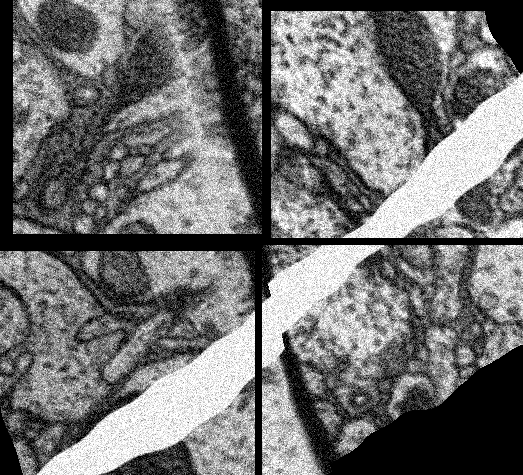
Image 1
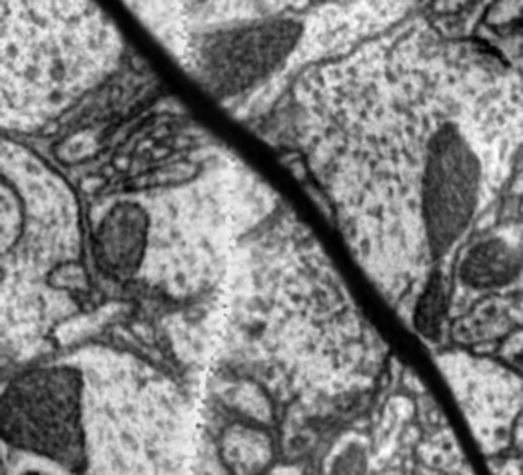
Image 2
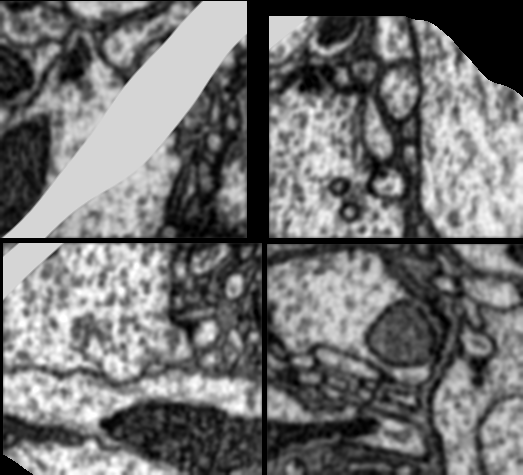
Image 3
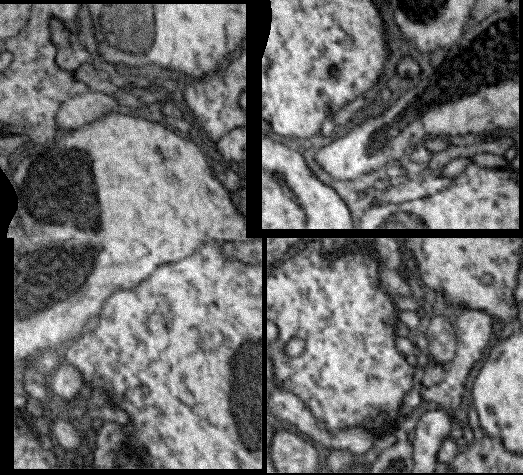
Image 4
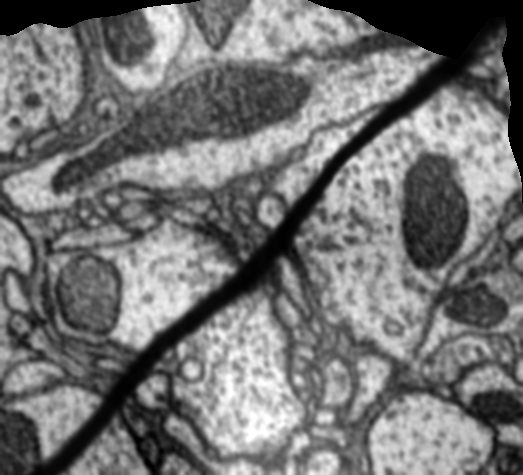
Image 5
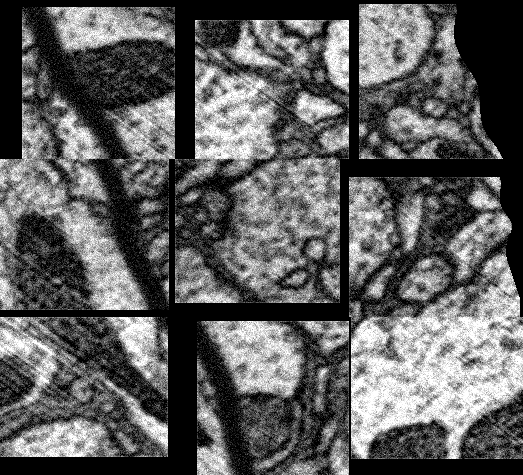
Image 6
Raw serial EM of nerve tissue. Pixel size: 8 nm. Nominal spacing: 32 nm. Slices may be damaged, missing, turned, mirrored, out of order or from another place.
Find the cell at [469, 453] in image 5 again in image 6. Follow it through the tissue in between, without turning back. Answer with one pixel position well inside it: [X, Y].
[369, 31]

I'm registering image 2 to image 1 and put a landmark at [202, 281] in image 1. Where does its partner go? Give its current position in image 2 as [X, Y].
[181, 288]

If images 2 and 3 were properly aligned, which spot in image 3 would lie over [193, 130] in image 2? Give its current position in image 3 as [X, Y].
[294, 384]

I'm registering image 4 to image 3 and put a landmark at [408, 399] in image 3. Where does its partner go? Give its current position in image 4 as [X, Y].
[364, 194]

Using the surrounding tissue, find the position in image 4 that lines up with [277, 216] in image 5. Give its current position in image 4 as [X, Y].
[72, 387]

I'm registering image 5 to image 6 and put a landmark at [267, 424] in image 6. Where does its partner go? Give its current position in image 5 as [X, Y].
[88, 313]

